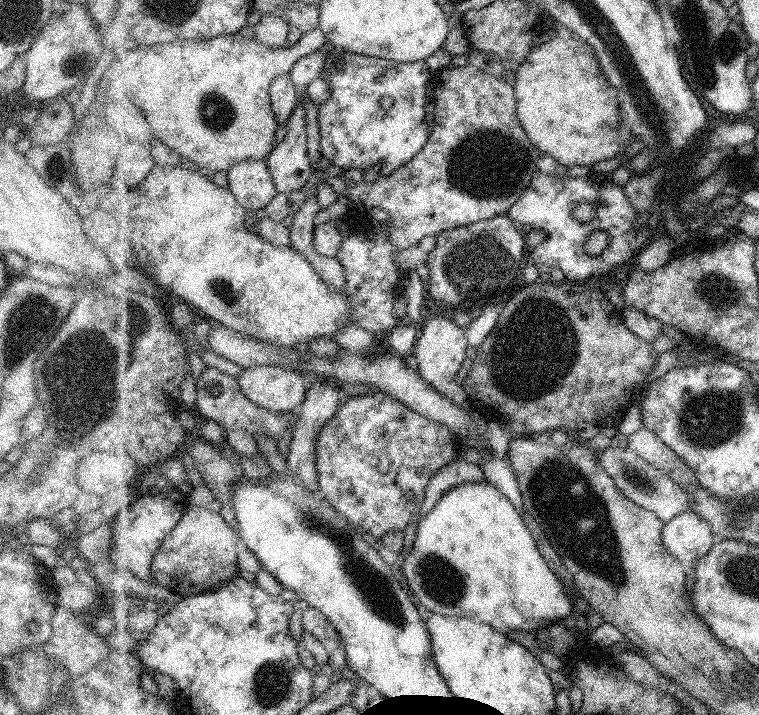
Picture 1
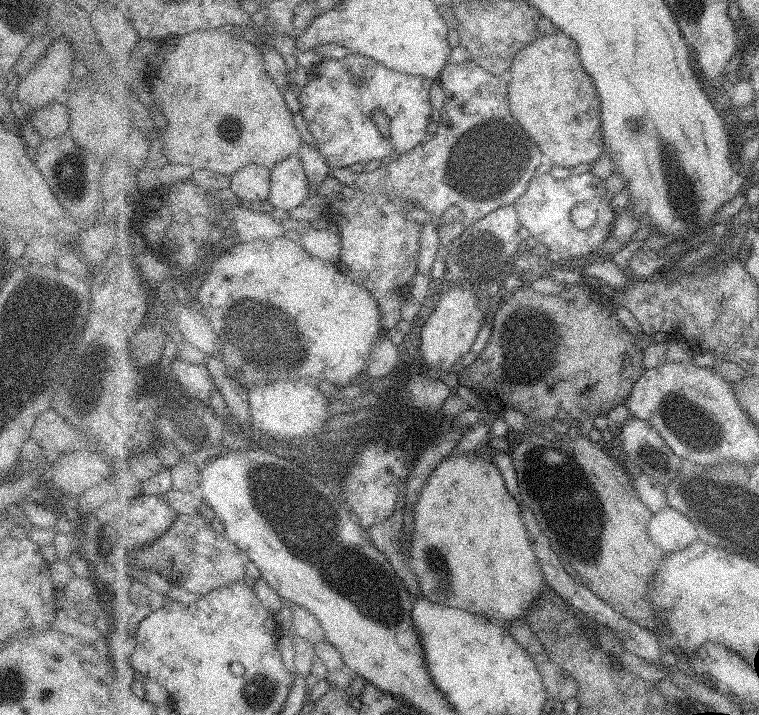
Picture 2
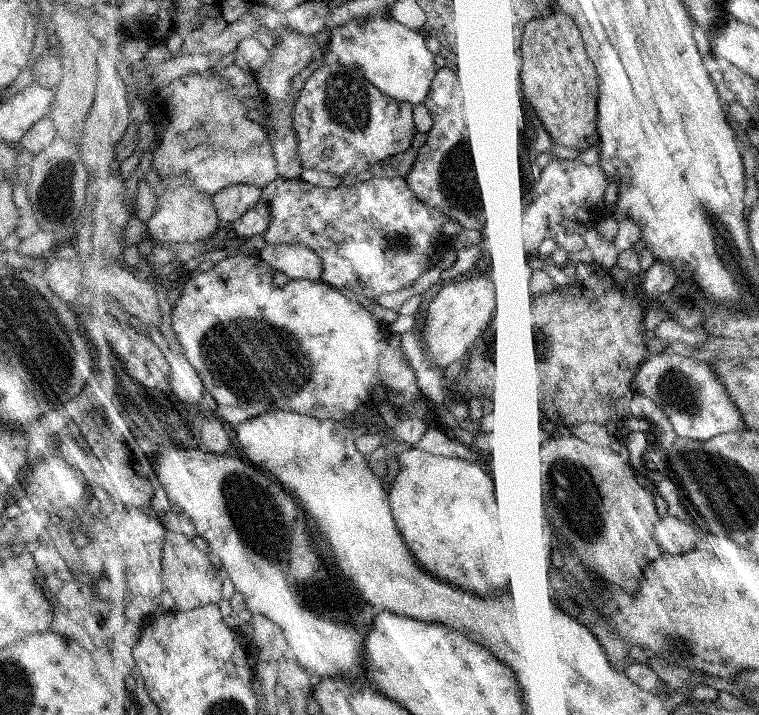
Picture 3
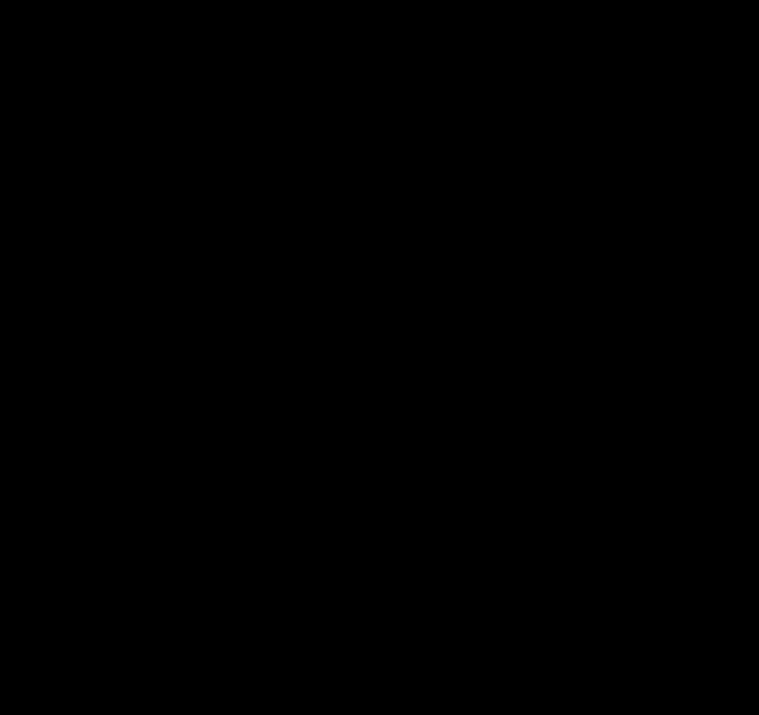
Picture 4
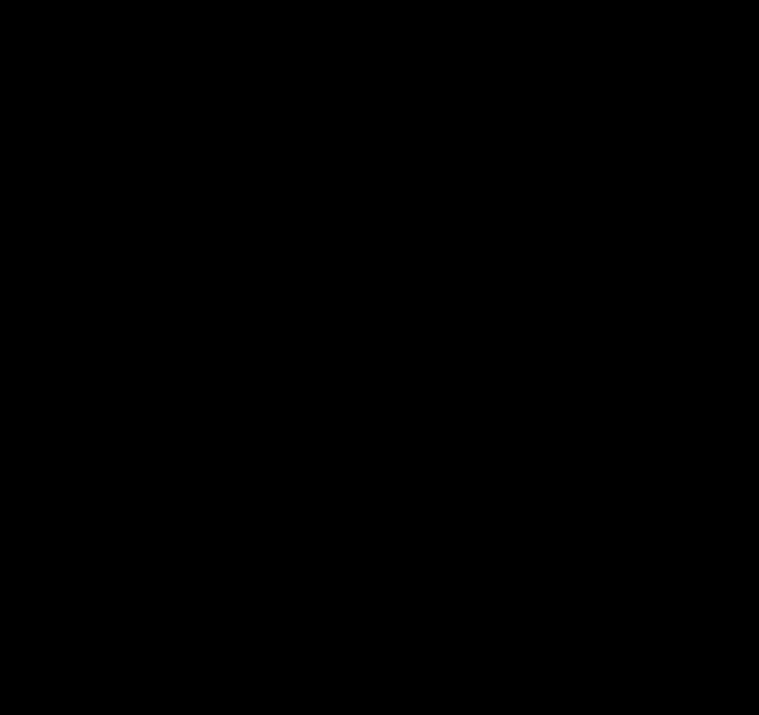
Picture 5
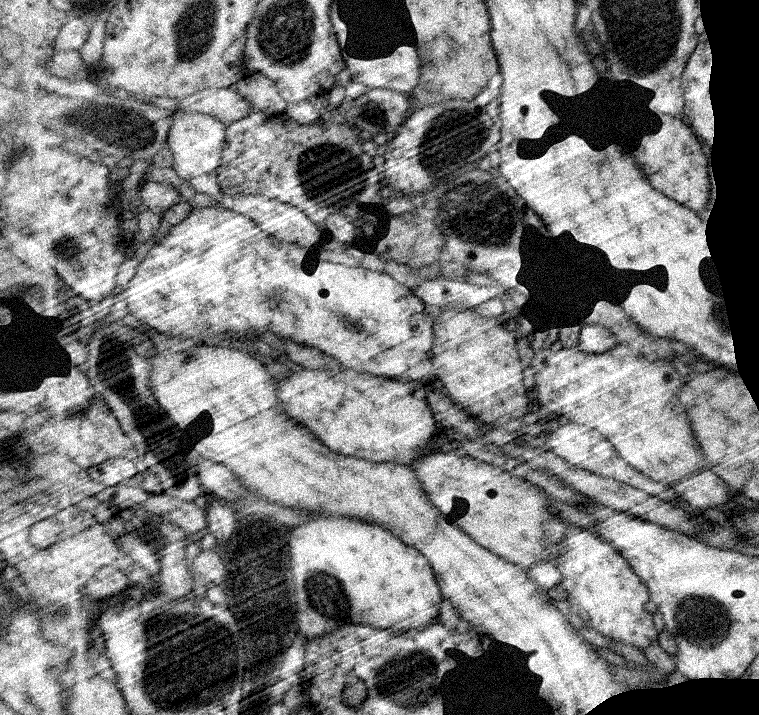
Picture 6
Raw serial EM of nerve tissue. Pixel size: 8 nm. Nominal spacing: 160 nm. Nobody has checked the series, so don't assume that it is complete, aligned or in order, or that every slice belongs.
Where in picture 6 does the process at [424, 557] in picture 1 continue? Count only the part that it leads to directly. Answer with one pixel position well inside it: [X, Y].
[368, 416]

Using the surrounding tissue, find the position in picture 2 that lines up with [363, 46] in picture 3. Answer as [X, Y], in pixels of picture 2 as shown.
[384, 28]

